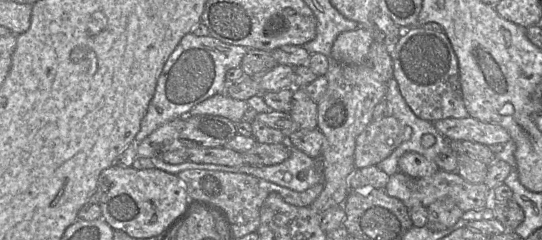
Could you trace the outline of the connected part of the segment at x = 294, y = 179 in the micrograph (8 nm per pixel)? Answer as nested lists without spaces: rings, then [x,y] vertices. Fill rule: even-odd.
[[[292,147],[288,159],[269,166],[241,165],[242,173],[267,180],[297,192],[323,182],[323,163]]]

